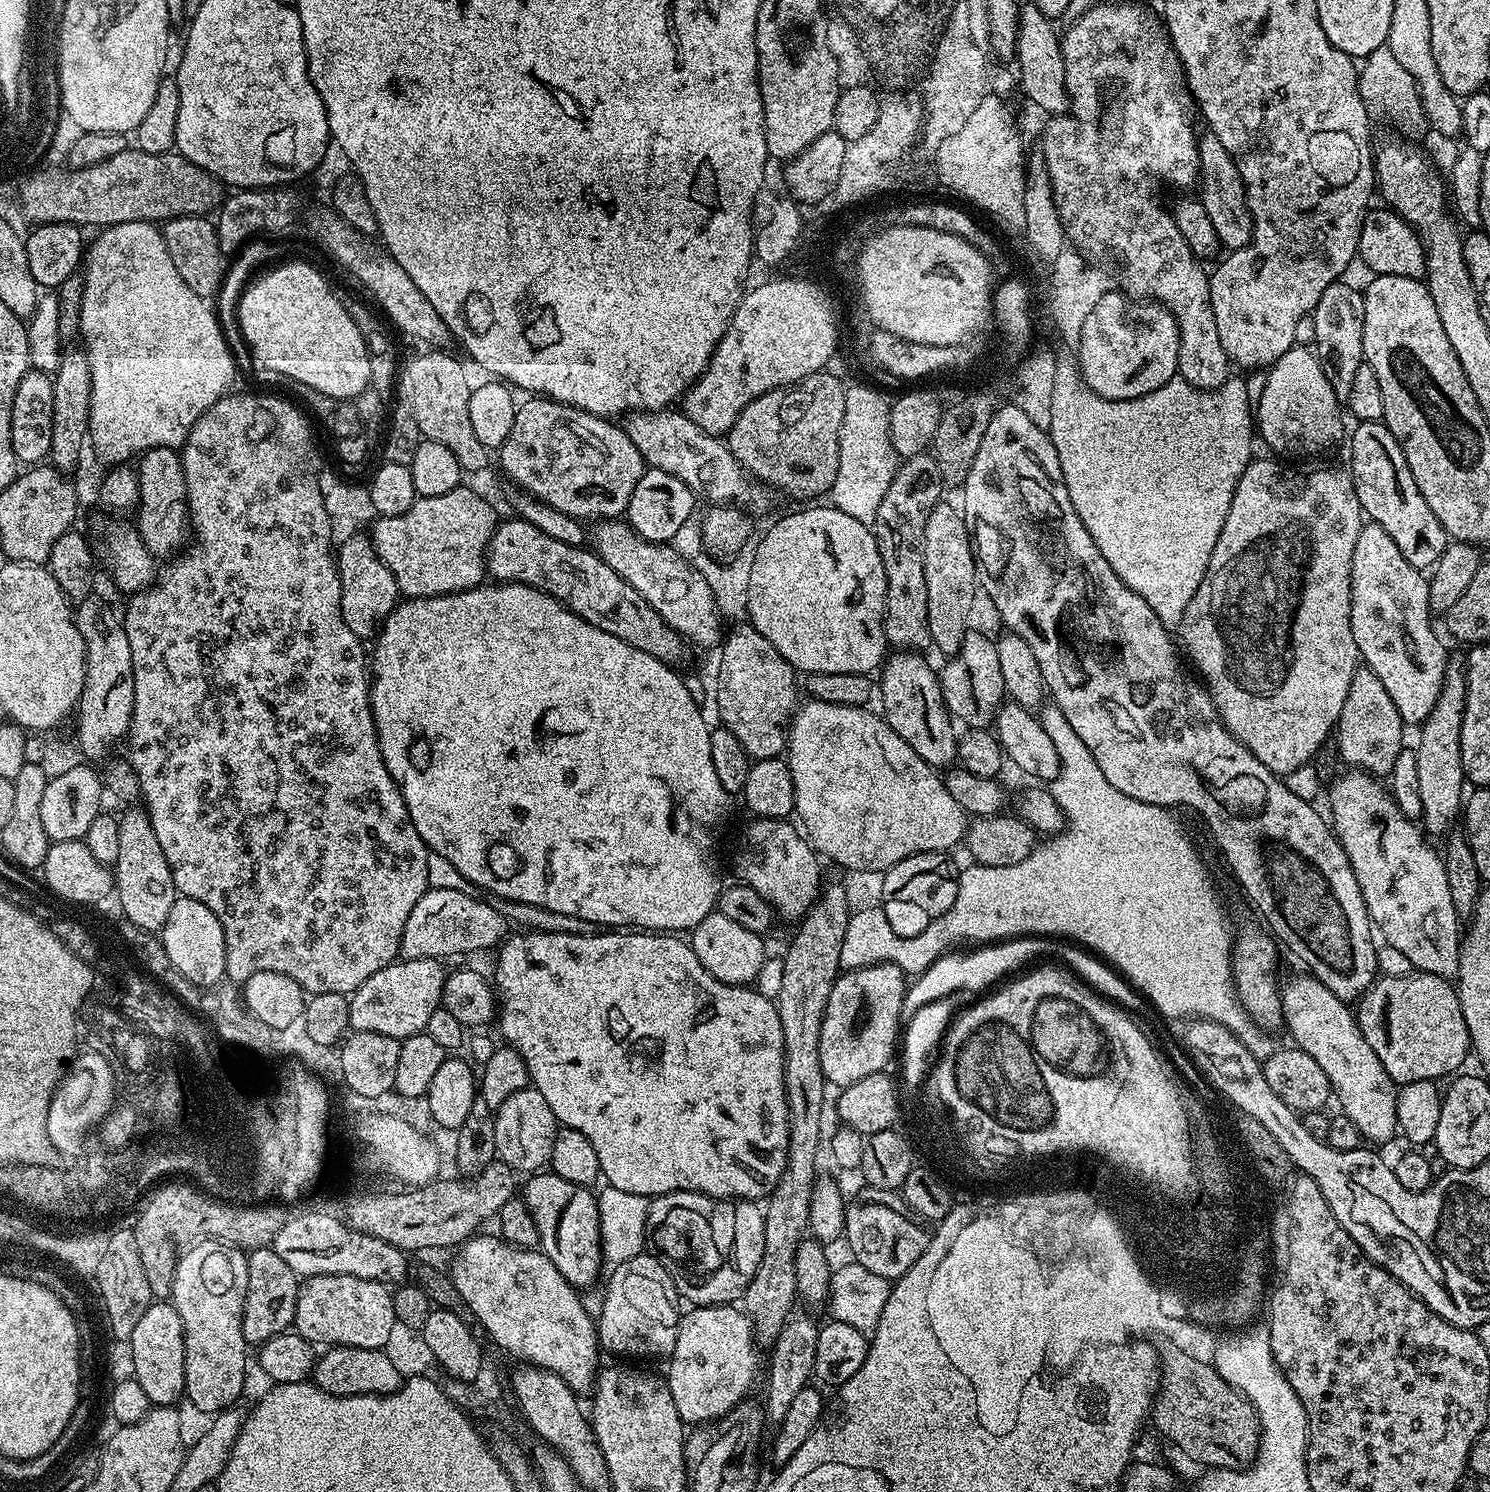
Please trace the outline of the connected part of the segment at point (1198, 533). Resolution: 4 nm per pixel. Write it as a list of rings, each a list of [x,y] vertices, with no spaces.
[[[1060,368],[1060,380],[1054,380],[1050,387],[1051,394],[1052,397],[1048,400],[1046,431],[1048,437],[1054,442],[1054,450],[1060,463],[1060,479],[1070,494],[1070,502],[1074,502],[1074,510],[1078,518],[1082,518],[1082,526],[1086,526],[1086,530],[1090,532],[1090,538],[1094,538],[1094,546],[1102,550],[1102,558],[1110,562],[1114,574],[1118,574],[1118,578],[1122,578],[1122,582],[1127,588],[1134,590],[1134,594],[1146,598],[1146,606],[1150,606],[1150,610],[1158,614],[1162,626],[1166,626],[1169,630],[1179,629],[1186,606],[1190,606],[1190,598],[1194,598],[1206,574],[1206,566],[1210,562],[1214,542],[1218,542],[1218,534],[1222,534],[1222,522],[1226,522],[1226,514],[1230,514],[1230,502],[1234,498],[1238,478],[1242,478],[1246,466],[1254,459],[1254,453],[1252,453],[1254,412],[1247,402],[1244,380],[1230,378],[1220,388],[1205,390],[1177,378],[1166,382],[1166,386],[1158,390],[1150,390],[1150,394],[1142,394],[1142,398],[1111,400],[1094,394],[1094,390],[1086,386],[1080,372],[1072,372],[1072,368]]]

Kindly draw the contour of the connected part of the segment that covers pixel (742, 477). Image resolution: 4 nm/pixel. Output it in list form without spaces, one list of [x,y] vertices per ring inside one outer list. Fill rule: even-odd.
[[[641,410],[631,413],[623,421],[622,427],[630,442],[634,442],[638,454],[642,454],[648,468],[674,474],[674,478],[686,482],[688,489],[696,493],[701,501],[709,500],[707,503],[712,506],[735,506],[748,514],[764,512],[771,506],[773,493],[744,471],[727,443],[721,437],[702,430],[702,426],[694,426],[683,411]]]

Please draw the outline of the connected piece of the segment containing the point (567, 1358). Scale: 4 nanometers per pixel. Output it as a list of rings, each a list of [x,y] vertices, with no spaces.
[[[496,1234],[480,1235],[469,1236],[455,1249],[456,1261],[450,1269],[453,1285],[458,1288],[464,1305],[472,1311],[475,1323],[480,1323],[488,1331],[489,1338],[502,1351],[517,1356],[517,1361],[550,1370],[558,1374],[562,1382],[570,1385],[573,1392],[587,1393],[593,1387],[602,1352],[597,1341],[597,1321],[588,1311],[585,1301],[580,1301],[581,1293],[573,1288],[572,1283],[562,1274],[562,1270],[558,1270],[558,1266],[550,1262],[543,1250],[518,1248]]]

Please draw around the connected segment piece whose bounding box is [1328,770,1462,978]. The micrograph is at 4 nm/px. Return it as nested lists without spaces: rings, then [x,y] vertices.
[[[1359,770],[1345,771],[1345,776],[1340,776],[1332,784],[1332,789],[1328,792],[1328,808],[1332,811],[1330,815],[1330,823],[1332,831],[1335,832],[1337,839],[1340,840],[1340,845],[1344,848],[1344,853],[1348,859],[1349,866],[1354,870],[1354,878],[1358,878],[1358,886],[1362,890],[1362,898],[1366,902],[1366,910],[1368,918],[1372,921],[1375,931],[1384,935],[1383,943],[1393,947],[1401,954],[1406,954],[1412,963],[1413,969],[1418,972],[1429,972],[1430,974],[1438,974],[1445,978],[1455,977],[1458,970],[1458,962],[1460,961],[1460,942],[1462,939],[1462,920],[1456,915],[1454,910],[1454,898],[1450,898],[1450,886],[1446,883],[1446,870],[1444,869],[1444,861],[1441,853],[1436,852],[1430,845],[1424,841],[1425,833],[1413,821],[1407,820],[1402,814],[1402,810],[1396,805],[1392,798],[1391,791],[1387,787],[1384,788],[1379,779],[1368,775],[1367,772]]]

